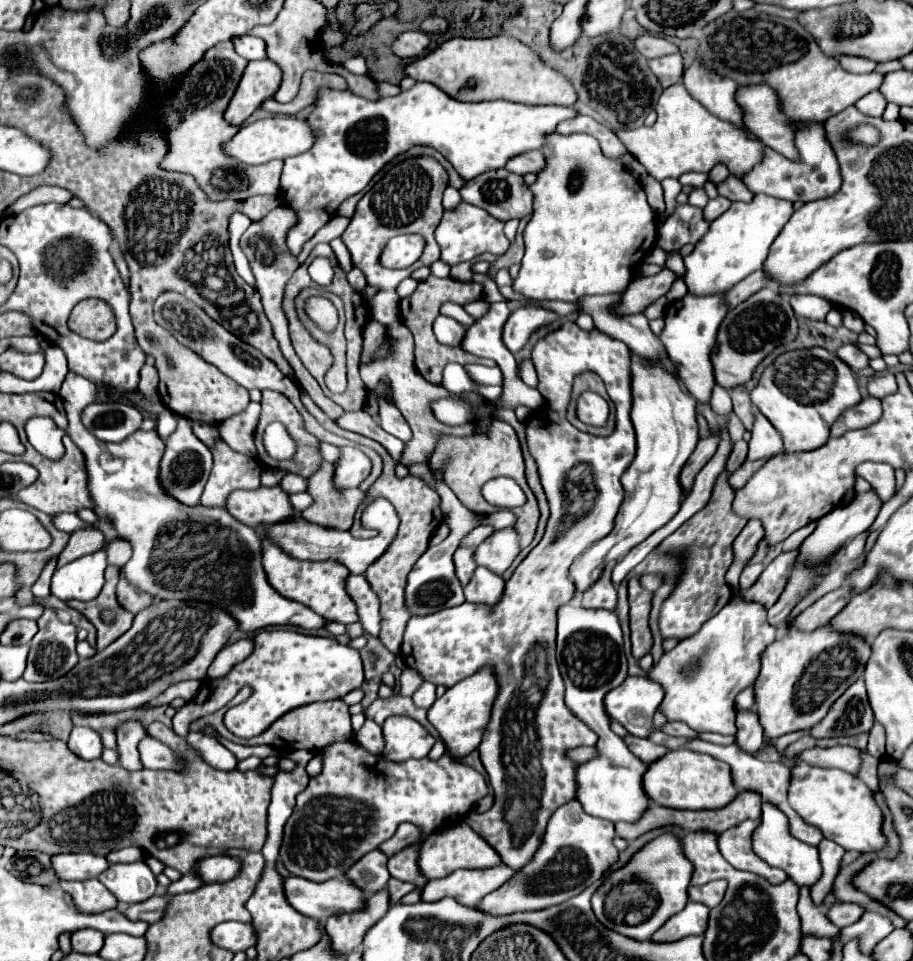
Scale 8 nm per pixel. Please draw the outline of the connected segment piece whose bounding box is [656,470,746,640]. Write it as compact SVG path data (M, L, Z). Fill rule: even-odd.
M724 470L714 484L710 502L656 548L660 554L670 554L682 564L678 582L670 596L664 600L658 616L662 638L682 640L686 636L692 636L708 618L718 612L718 608L724 608L732 598L732 590L728 588L724 574L732 564L732 542L746 526L746 522L738 522L738 516L734 516L734 522L728 520L728 516L732 516L734 500L734 488L730 486L728 476L730 472Z

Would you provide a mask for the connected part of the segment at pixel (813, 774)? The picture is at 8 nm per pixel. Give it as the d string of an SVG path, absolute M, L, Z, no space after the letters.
M796 760L788 788L788 802L808 824L820 828L828 840L834 840L844 850L876 852L886 844L886 838L880 830L882 812L876 806L872 792L864 782L844 770L814 768Z

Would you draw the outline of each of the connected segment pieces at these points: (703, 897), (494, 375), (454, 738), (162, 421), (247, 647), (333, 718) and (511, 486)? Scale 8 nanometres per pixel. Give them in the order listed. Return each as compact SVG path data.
M714 880L704 884L704 886L690 886L688 896L690 896L690 900L696 900L696 902L708 906L708 908L714 908L716 904L720 904L724 890L726 890L726 882Z
M468 364L464 366L470 380L476 384L502 384L502 372L498 366L488 368L488 366L480 366L480 364Z
M482 668L478 674L468 676L466 680L448 688L446 694L442 698L436 698L436 702L430 706L428 720L438 730L452 760L460 760L478 748L482 732L490 720L490 708L496 698L496 688L498 684L492 674L492 668Z
M166 409L157 419L157 433L162 440L165 440L172 432L174 432L179 419L178 414Z
M242 638L234 644L224 646L218 656L214 658L214 662L208 668L206 678L222 678L226 676L238 662L242 662L244 658L248 658L252 652L252 638Z
M245 686L238 692L238 696L234 700L230 700L226 704L226 708L220 708L218 712L214 714L208 714L208 716L202 716L198 720L194 720L190 724L190 730L192 732L198 732L202 730L204 724L212 724L220 736L232 740L232 742L238 742L238 744L244 744L244 746L258 746L258 744L266 744L266 746L272 746L276 748L278 752L286 752L286 750L310 750L310 752L318 752L330 744L336 744L336 742L344 742L344 740L354 740L354 730L352 730L352 724L350 724L350 712L348 712L348 704L344 700L326 700L326 702L320 702L320 704L304 704L304 708L294 708L292 712L286 712L284 716L280 716L280 720L276 720L270 728L266 728L262 734L258 734L256 738L250 738L250 740L244 740L244 738L238 738L234 736L222 722L222 716L228 708L244 702L248 696L252 694L252 689Z
M506 476L488 480L482 488L482 494L490 504L500 506L500 508L524 506L524 500L526 500L526 494L522 492L522 488L512 478L506 478Z

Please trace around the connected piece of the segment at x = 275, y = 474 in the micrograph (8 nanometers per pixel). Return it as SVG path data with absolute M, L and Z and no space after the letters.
M264 470L262 472L262 486L278 486L284 474L286 474L284 470Z

